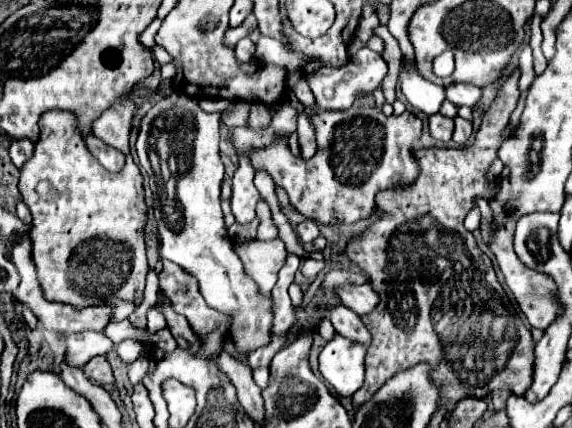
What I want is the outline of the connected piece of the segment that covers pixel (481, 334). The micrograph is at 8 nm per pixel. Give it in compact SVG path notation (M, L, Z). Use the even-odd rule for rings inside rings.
M516 69L504 81L492 107L486 111L472 145L418 149L416 159L420 161L420 177L410 187L378 193L376 201L382 219L360 237L354 237L346 249L352 263L368 273L372 287L380 293L380 305L370 315L362 317L372 335L372 343L366 357L366 381L352 395L356 405L368 401L374 389L384 385L392 373L420 361L432 365L432 379L442 385L440 405L446 405L448 411L464 397L482 399L494 389L508 389L516 395L524 395L532 385L532 333L514 313L490 257L478 249L474 235L462 225L476 199L494 201L498 193L498 185L486 179L486 171L506 141L504 129L508 127L520 97L518 77L520 71ZM432 233L444 233L444 255L430 257L426 253L426 241L422 241L422 237L428 237L432 243ZM406 237L414 239L414 247ZM518 335L520 353L514 353Z

